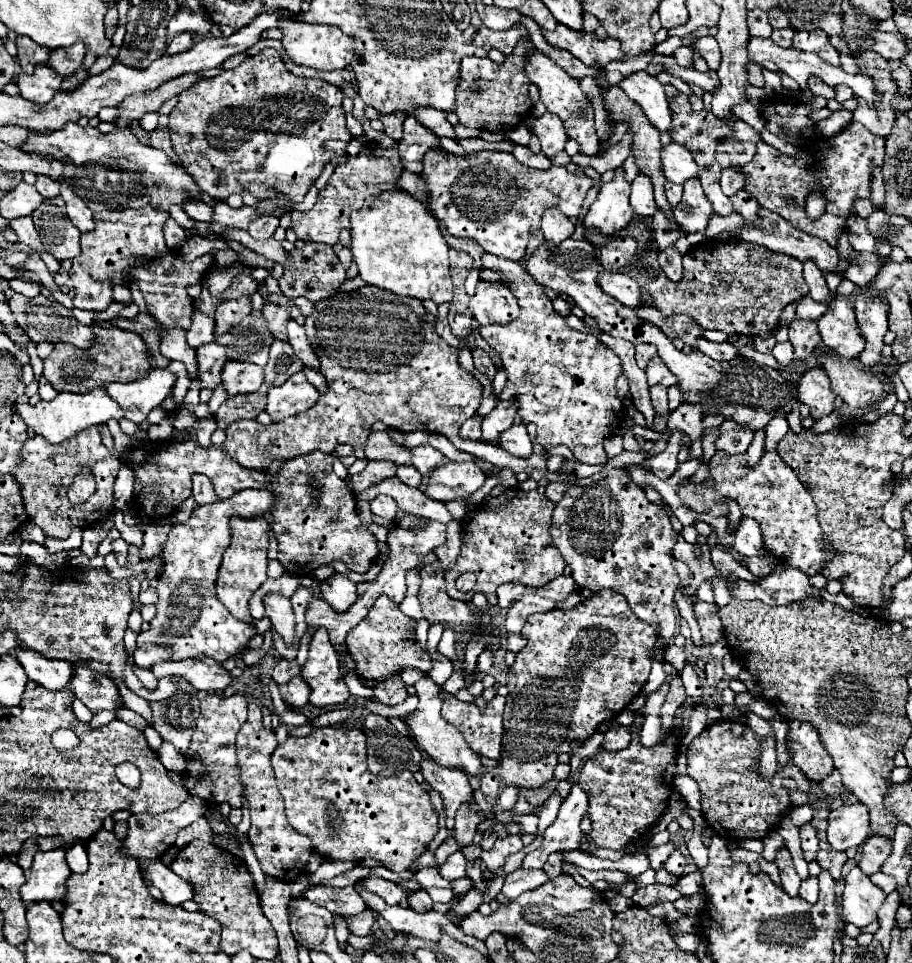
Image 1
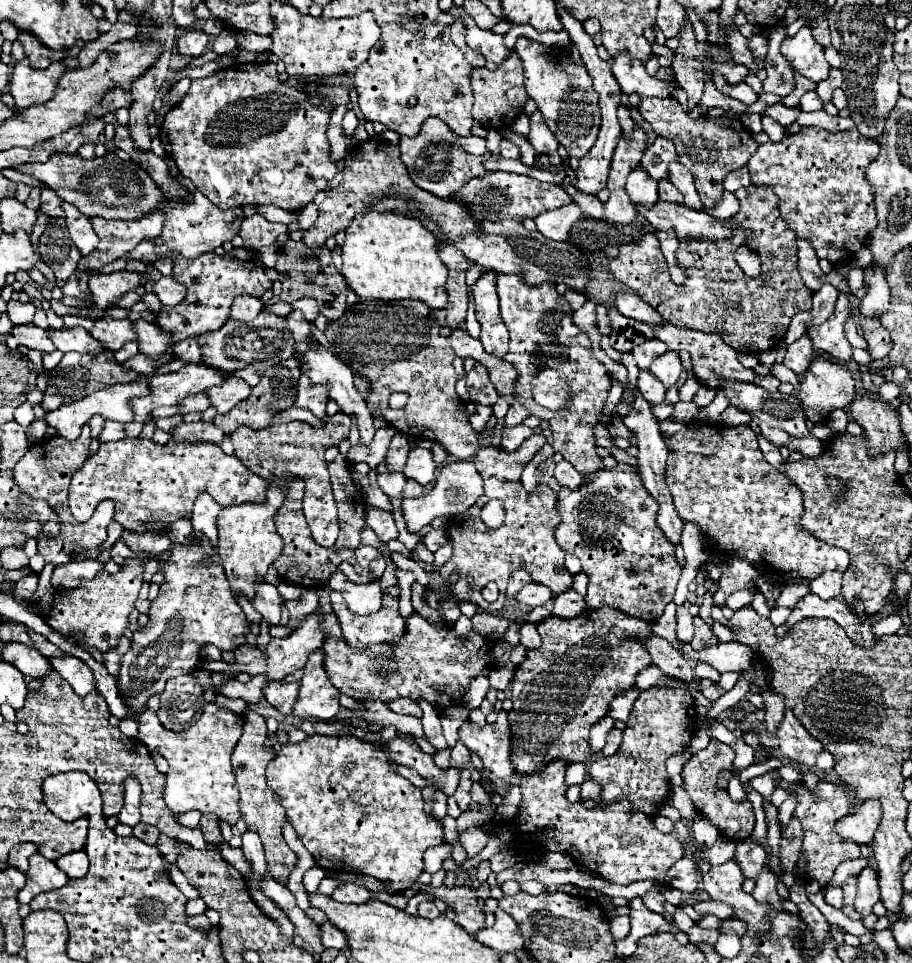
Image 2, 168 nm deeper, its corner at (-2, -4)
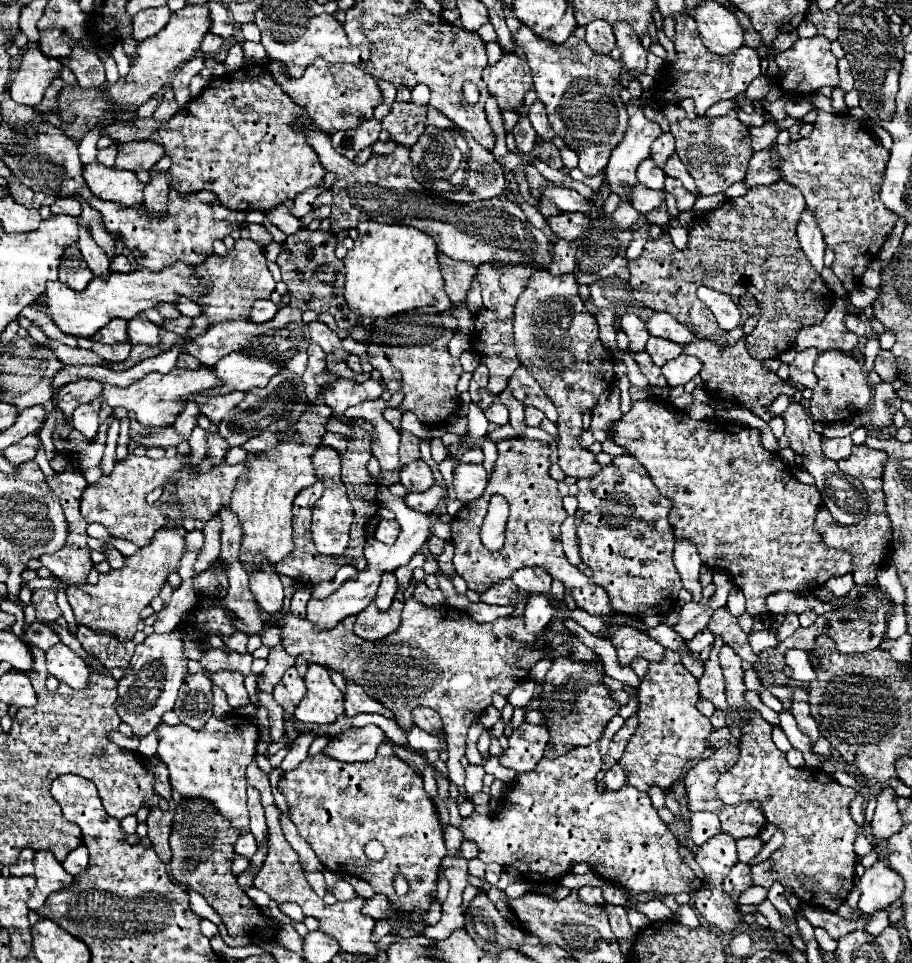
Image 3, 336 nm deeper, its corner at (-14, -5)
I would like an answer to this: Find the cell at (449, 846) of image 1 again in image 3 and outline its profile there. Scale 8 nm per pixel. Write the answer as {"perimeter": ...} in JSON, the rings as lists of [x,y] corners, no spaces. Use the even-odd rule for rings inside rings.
{"perimeter":[[[597,742],[573,748],[571,752],[567,752],[567,756],[559,756],[553,760],[543,758],[533,772],[519,774],[511,792],[507,790],[501,796],[503,808],[497,816],[483,816],[477,812],[467,816],[461,824],[463,836],[477,844],[479,860],[507,866],[533,882],[557,882],[555,878],[567,874],[571,864],[587,862],[591,864],[593,872],[597,872],[597,876],[603,876],[603,880],[619,884],[633,894],[661,892],[673,896],[679,892],[689,892],[689,884],[691,880],[695,882],[697,876],[681,858],[681,842],[659,818],[647,792],[625,784],[618,791],[604,791],[599,794],[599,790],[595,788],[595,774],[599,772],[601,764],[603,762]],[[577,816],[583,816],[583,822],[579,826]]]}

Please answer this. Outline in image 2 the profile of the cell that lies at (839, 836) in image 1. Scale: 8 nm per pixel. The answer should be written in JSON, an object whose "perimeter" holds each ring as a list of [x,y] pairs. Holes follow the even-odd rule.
{"perimeter":[[[867,799],[861,803],[861,807],[847,815],[837,827],[837,833],[843,839],[851,839],[857,845],[871,843],[877,827],[881,821],[881,803],[877,799]]]}

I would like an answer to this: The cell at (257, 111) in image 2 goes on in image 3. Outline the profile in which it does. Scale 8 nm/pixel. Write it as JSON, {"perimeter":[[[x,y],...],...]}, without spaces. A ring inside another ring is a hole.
{"perimeter":[[[249,64],[249,66],[243,66],[243,68],[239,68],[237,72],[229,72],[229,74],[225,74],[225,76],[221,76],[221,78],[213,78],[211,82],[209,82],[209,86],[197,96],[197,98],[193,98],[191,102],[187,102],[171,120],[167,120],[167,122],[157,122],[157,120],[139,120],[139,122],[113,122],[113,124],[109,124],[109,126],[105,126],[103,130],[101,130],[101,136],[107,136],[107,138],[111,138],[113,142],[131,142],[131,140],[147,140],[147,138],[155,138],[157,142],[161,142],[163,146],[165,146],[165,152],[171,156],[171,160],[173,160],[173,164],[171,164],[171,168],[169,168],[169,172],[171,172],[171,178],[169,178],[169,182],[173,184],[173,186],[177,186],[181,192],[197,192],[197,190],[211,190],[211,192],[215,192],[217,194],[217,198],[219,198],[219,202],[225,206],[225,208],[229,208],[229,210],[271,210],[271,208],[275,208],[275,206],[281,206],[285,200],[295,200],[295,196],[299,194],[299,192],[303,192],[303,190],[309,190],[309,188],[321,188],[321,184],[323,184],[323,176],[327,174],[327,170],[323,168],[323,164],[319,164],[319,156],[315,156],[315,150],[311,148],[311,146],[307,146],[307,132],[311,132],[311,128],[319,128],[319,126],[315,126],[315,122],[307,116],[307,112],[303,112],[303,108],[299,108],[285,92],[283,92],[283,88],[275,82],[275,78],[271,76],[271,72],[265,68],[265,66],[261,66],[261,64]],[[299,120],[303,120],[303,128],[299,130],[299,128],[295,128],[295,122],[299,122]]]}

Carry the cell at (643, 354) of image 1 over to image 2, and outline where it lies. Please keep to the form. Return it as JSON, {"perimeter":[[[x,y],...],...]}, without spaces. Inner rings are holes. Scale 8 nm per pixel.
{"perimeter":[[[651,339],[651,341],[643,343],[643,345],[633,347],[631,353],[633,353],[633,357],[635,357],[635,361],[637,361],[637,365],[639,365],[641,369],[649,369],[651,361],[653,361],[657,355],[661,355],[663,351],[667,351],[665,345],[659,343],[659,339]]]}

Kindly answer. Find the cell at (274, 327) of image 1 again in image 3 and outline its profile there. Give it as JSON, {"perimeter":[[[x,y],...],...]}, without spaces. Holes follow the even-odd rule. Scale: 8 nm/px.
{"perimeter":[[[315,320],[315,322],[309,324],[309,330],[311,330],[311,342],[319,344],[325,350],[325,354],[335,354],[335,356],[341,356],[342,359],[346,359],[349,355],[343,346],[341,346],[339,336],[333,330],[329,330],[327,324]]]}

